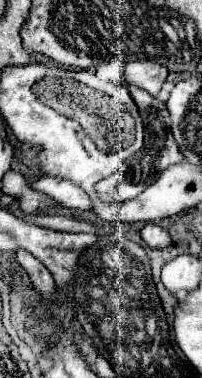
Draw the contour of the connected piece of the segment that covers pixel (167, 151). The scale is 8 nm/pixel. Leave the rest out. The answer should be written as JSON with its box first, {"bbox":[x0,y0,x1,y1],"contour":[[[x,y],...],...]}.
{"bbox":[96,85,184,203],"contour":[[[126,85],[126,89],[132,93],[132,97],[134,97],[134,101],[138,105],[138,111],[140,111],[140,115],[144,119],[144,147],[134,157],[130,157],[130,161],[126,161],[114,175],[110,175],[108,179],[102,179],[100,183],[96,183],[98,185],[96,191],[100,193],[102,201],[122,203],[126,199],[132,199],[132,197],[140,195],[150,183],[154,183],[158,179],[158,175],[166,167],[184,161],[184,157],[178,151],[178,145],[176,145],[176,141],[172,137],[172,131],[170,131],[170,117],[168,117],[166,105],[162,101],[156,101],[152,95],[148,95],[146,91],[142,91],[138,87]]]}

